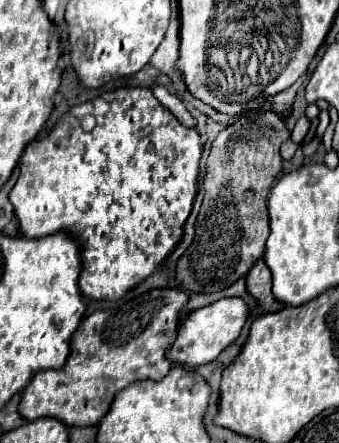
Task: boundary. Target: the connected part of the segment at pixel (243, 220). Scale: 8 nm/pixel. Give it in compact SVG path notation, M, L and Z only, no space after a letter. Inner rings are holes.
M264 112L252 122L248 118L238 118L212 142L202 176L204 202L194 224L194 240L176 266L176 282L180 288L202 294L220 292L242 278L264 254L264 244L270 234L266 202L274 178L282 168L278 150L288 138L290 132L284 120L274 112ZM264 130L270 130L270 140L274 142L252 142L252 138L260 138Z

